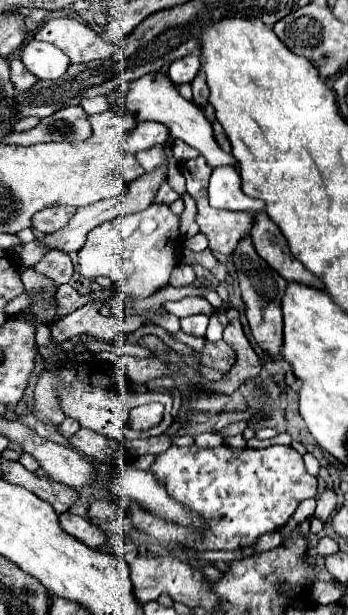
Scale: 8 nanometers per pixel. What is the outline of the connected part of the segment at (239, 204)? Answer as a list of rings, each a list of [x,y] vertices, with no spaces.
[[[235,166],[213,168],[213,174],[209,178],[209,204],[213,208],[237,212],[261,212],[265,208],[261,200],[255,200],[241,192],[241,178]]]

